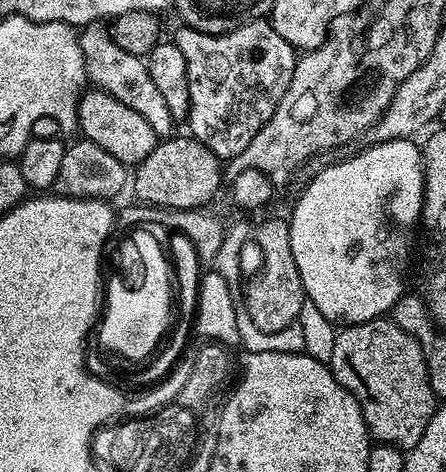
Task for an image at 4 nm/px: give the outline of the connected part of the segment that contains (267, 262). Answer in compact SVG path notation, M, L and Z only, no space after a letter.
M273 217L255 229L255 237L256 233L257 245L261 248L261 274L250 283L249 290L245 293L243 309L255 323L255 327L259 327L259 331L264 333L283 331L298 320L300 308L307 299L292 255L289 222Z

